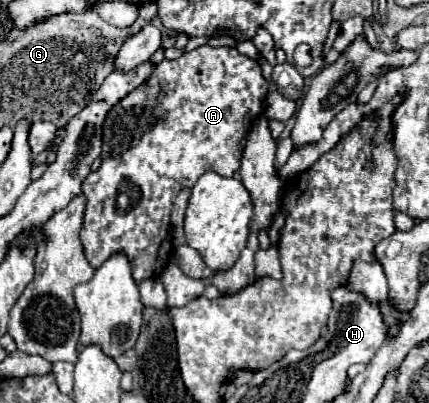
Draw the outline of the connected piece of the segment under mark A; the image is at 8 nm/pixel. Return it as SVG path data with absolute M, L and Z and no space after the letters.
M202 45L174 61L164 59L158 63L142 85L108 111L102 127L102 165L82 183L86 211L80 239L94 269L110 255L122 251L130 261L136 283L160 275L166 259L170 259L170 209L174 197L184 187L192 187L206 171L222 177L236 175L242 157L240 139L248 133L248 121L252 125L252 117L264 111L268 89L270 83L264 79L256 59L238 53L234 47Z

